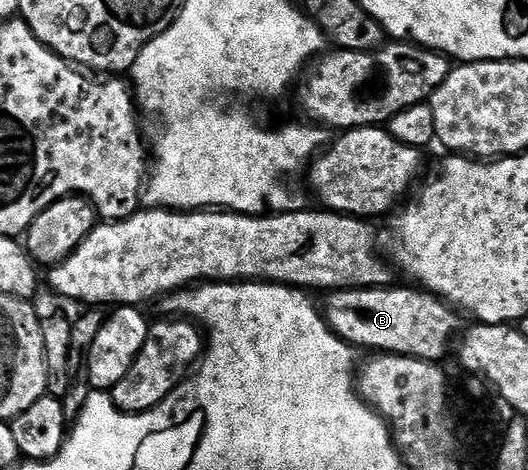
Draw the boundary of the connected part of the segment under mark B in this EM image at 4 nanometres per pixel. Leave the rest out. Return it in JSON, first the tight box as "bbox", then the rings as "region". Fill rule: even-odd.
{"bbox":[321,286,461,362],"region":[[[376,286],[373,288],[344,288],[342,290],[335,290],[330,293],[331,296],[327,300],[327,305],[322,305],[321,311],[323,319],[326,320],[331,331],[336,332],[338,336],[347,344],[354,346],[356,349],[372,348],[370,351],[375,354],[394,354],[396,356],[412,356],[418,360],[433,360],[436,362],[442,361],[442,356],[447,351],[452,351],[453,345],[456,343],[457,337],[460,335],[461,327],[459,328],[460,313],[452,308],[445,300],[440,300],[438,296],[431,292],[424,292],[415,286],[407,286],[411,288],[395,288],[396,286]]]}

